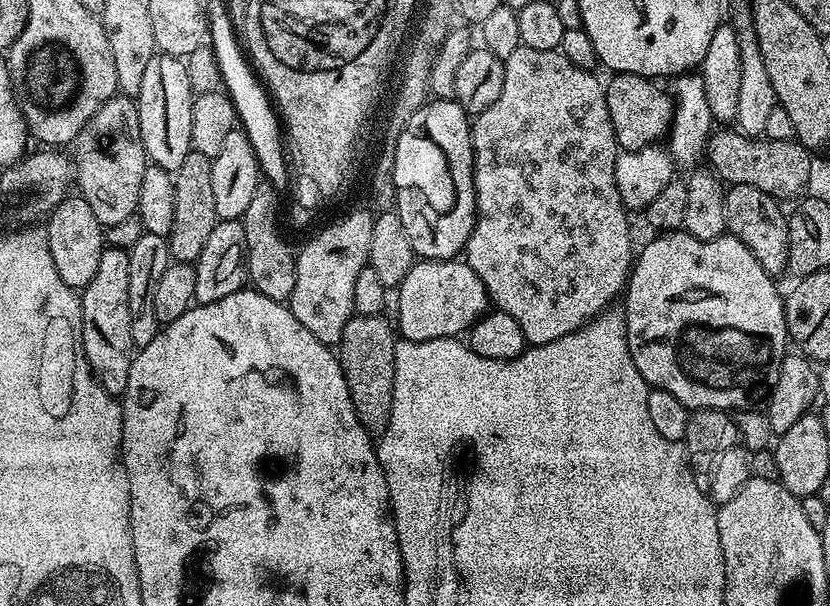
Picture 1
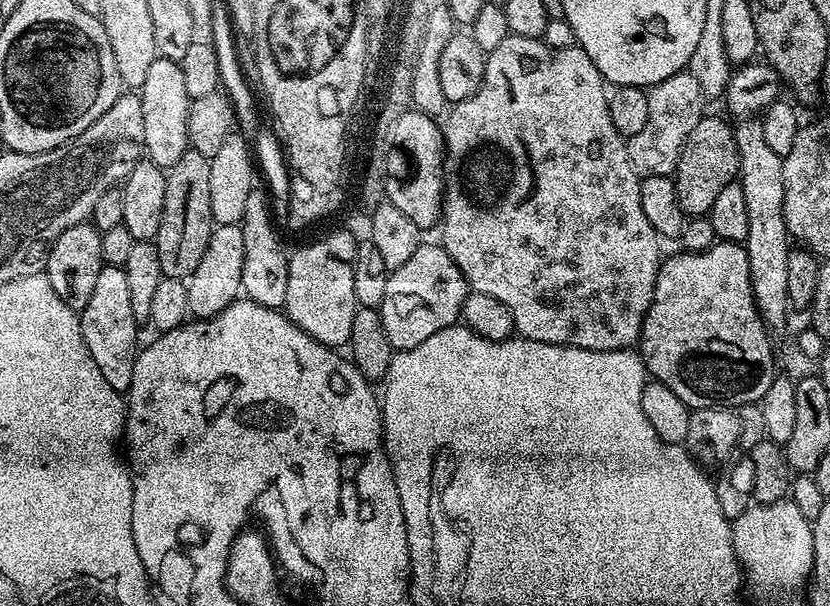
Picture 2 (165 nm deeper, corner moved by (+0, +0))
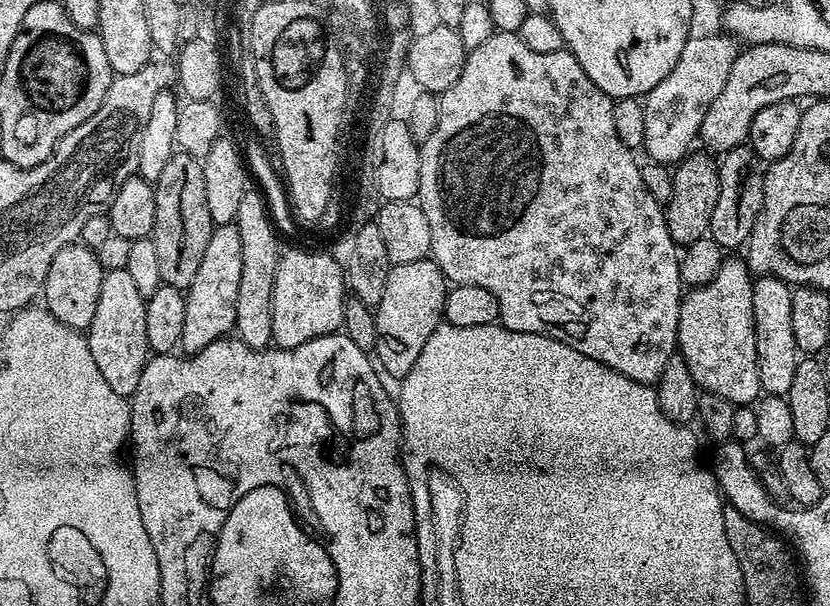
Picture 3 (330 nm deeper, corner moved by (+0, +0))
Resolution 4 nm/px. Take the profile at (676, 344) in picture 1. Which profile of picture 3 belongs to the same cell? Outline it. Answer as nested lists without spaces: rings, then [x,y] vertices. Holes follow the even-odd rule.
[[[728,258],[720,265],[718,274],[710,278],[710,282],[685,291],[680,302],[680,317],[676,331],[678,355],[686,362],[690,378],[694,378],[701,393],[717,395],[732,406],[751,405],[762,395],[758,382],[758,350],[754,338],[753,279],[753,273],[748,271],[748,265],[743,259]]]

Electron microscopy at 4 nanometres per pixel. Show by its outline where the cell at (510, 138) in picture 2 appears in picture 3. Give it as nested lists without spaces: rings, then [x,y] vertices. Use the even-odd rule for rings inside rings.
[[[493,31],[492,36],[486,38],[486,42],[482,42],[482,46],[471,49],[465,55],[462,74],[458,74],[458,80],[454,82],[454,86],[450,86],[450,90],[439,93],[440,113],[438,114],[438,126],[434,126],[434,134],[430,134],[430,138],[426,138],[420,144],[420,191],[418,193],[418,203],[421,210],[426,214],[426,222],[430,222],[431,259],[436,261],[436,265],[442,270],[442,274],[449,285],[469,284],[470,286],[482,286],[482,290],[490,290],[490,294],[494,294],[494,298],[498,298],[499,323],[503,324],[505,328],[515,332],[533,332],[534,334],[549,336],[555,340],[561,340],[570,346],[574,346],[574,350],[586,354],[586,358],[594,358],[598,362],[618,370],[618,374],[626,374],[626,378],[630,378],[634,382],[652,386],[655,385],[656,380],[662,374],[668,359],[677,351],[676,331],[678,330],[680,302],[682,299],[680,258],[678,255],[678,245],[672,240],[670,230],[666,226],[664,208],[654,198],[654,194],[650,194],[650,190],[646,190],[646,182],[642,182],[642,174],[640,173],[641,161],[639,159],[636,160],[637,153],[633,149],[627,148],[618,138],[616,131],[614,131],[612,101],[613,97],[607,96],[602,90],[598,90],[598,86],[594,86],[594,82],[590,82],[590,74],[586,74],[586,70],[582,70],[582,66],[578,66],[578,58],[574,58],[572,52],[561,50],[554,54],[534,54],[534,50],[530,50],[530,46],[526,46],[526,42],[522,42],[517,33]]]

